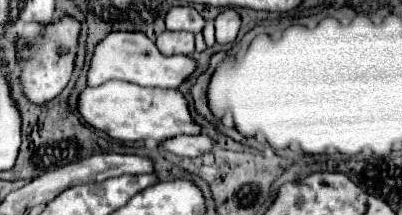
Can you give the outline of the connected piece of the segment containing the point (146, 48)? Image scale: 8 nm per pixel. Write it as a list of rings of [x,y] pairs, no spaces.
[[[111,31],[93,49],[93,57],[89,61],[89,71],[87,71],[87,85],[97,87],[109,79],[119,79],[119,81],[127,81],[127,83],[137,83],[141,87],[175,89],[185,81],[187,75],[193,73],[193,69],[195,69],[195,65],[189,57],[163,55],[155,47],[155,43],[139,31]]]

